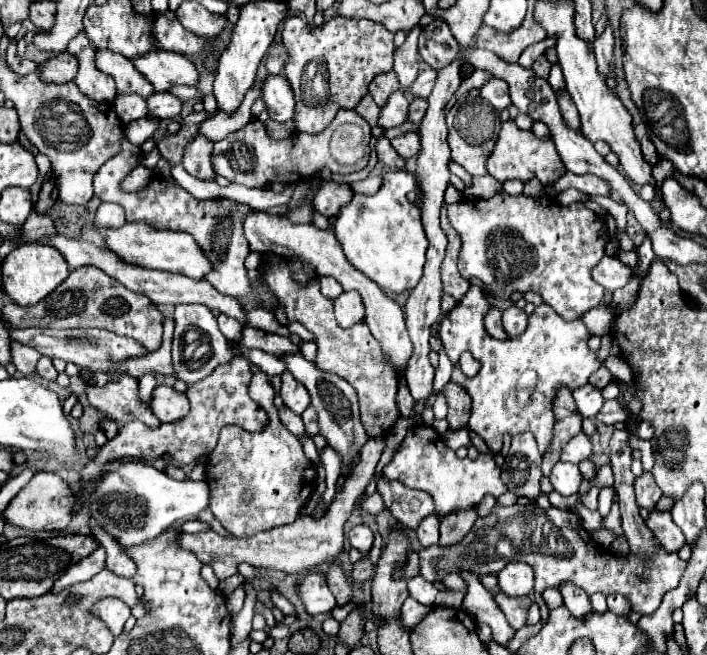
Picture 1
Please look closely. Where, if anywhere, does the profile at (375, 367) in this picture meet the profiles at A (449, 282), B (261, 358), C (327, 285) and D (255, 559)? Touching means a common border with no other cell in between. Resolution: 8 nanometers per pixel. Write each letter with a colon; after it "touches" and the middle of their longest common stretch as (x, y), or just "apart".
A: apart
B: apart
C: touches (322, 293)
D: touches (376, 437)

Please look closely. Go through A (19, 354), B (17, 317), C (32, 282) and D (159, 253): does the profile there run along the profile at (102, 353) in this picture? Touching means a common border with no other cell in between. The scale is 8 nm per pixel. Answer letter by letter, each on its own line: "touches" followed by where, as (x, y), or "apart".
A: touches (27, 345)
B: touches (84, 327)
C: apart
D: apart

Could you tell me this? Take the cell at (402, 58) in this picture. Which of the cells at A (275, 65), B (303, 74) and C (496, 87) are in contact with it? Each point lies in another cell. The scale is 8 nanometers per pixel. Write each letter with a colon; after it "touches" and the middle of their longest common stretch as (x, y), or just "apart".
A: apart
B: touches (392, 58)
C: apart

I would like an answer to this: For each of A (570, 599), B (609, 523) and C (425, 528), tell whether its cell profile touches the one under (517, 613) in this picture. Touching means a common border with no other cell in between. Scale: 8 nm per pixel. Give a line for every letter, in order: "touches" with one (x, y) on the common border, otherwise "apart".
A: apart
B: apart
C: apart

